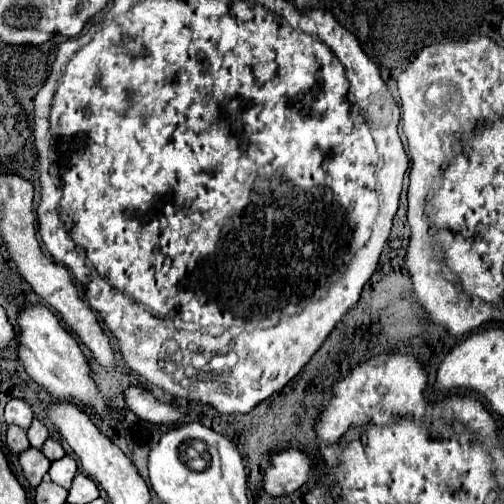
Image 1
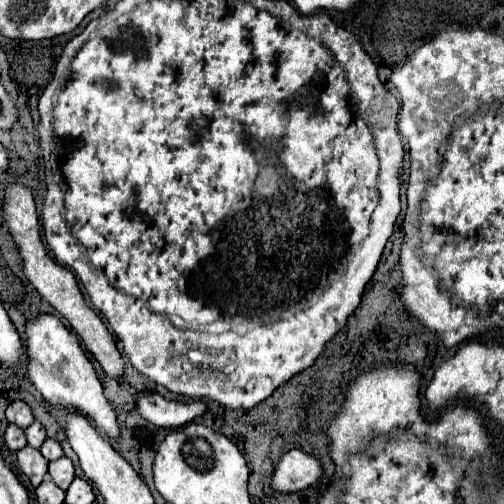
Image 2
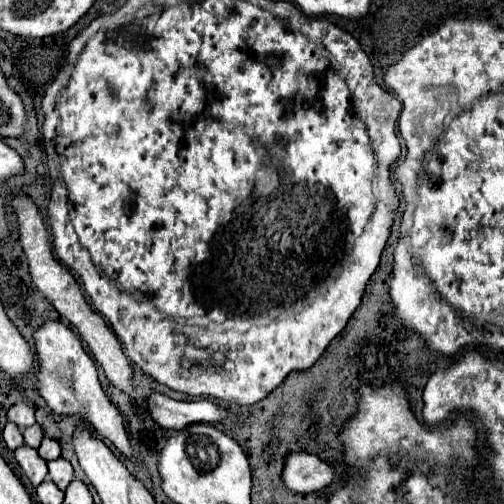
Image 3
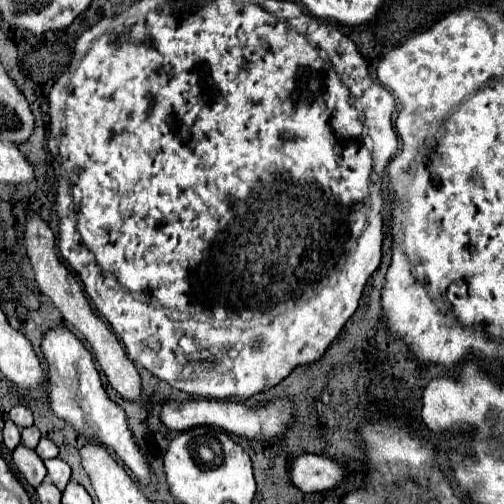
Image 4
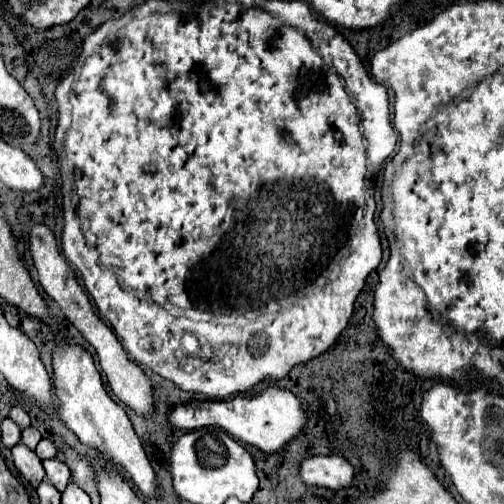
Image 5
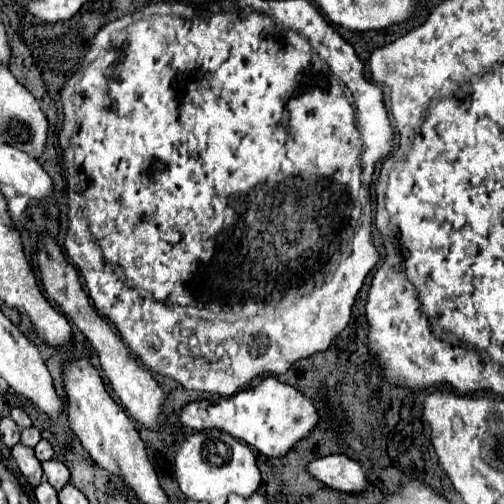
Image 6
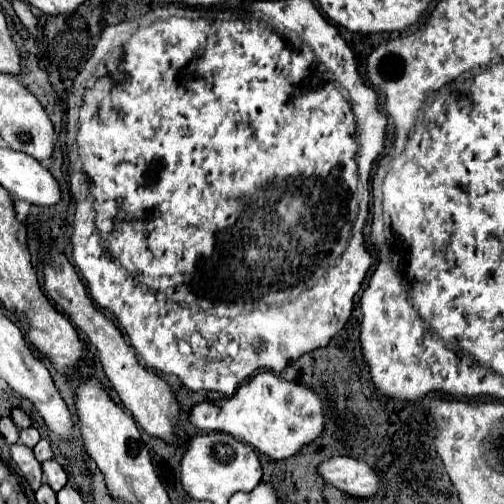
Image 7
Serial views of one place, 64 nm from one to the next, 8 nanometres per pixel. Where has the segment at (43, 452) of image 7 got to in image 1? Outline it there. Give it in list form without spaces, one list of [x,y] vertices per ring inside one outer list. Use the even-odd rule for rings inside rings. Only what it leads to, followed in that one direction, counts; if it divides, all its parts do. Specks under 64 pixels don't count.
[[[48,438],[46,442],[44,442],[44,446],[42,446],[42,452],[44,452],[44,456],[48,458],[48,460],[60,460],[62,456],[64,456],[64,448],[60,446],[60,442],[56,442],[56,440],[52,440],[52,438]]]

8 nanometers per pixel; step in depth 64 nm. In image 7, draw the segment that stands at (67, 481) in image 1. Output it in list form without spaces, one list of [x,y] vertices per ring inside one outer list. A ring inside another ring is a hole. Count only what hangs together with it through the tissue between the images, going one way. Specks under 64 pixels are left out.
[[[48,460],[42,464],[42,470],[44,470],[44,476],[46,476],[46,482],[54,488],[54,492],[58,492],[60,488],[66,486],[66,472],[62,470],[62,466],[56,462],[56,460]]]

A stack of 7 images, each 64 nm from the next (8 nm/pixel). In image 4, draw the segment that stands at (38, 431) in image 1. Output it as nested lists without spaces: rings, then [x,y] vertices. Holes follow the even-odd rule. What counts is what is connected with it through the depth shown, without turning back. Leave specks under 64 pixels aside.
[[[28,426],[22,430],[22,442],[28,446],[28,448],[36,448],[38,446],[38,440],[40,440],[40,432],[36,426]]]

